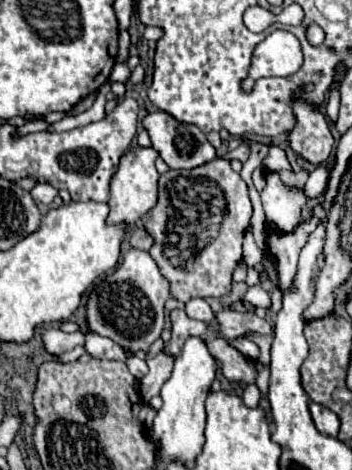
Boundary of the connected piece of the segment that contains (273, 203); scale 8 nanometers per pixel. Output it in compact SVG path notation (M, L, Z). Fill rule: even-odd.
M266 172L266 188L260 192L260 200L266 218L284 232L292 232L318 204L318 200L310 200L304 190L288 188L278 172Z

